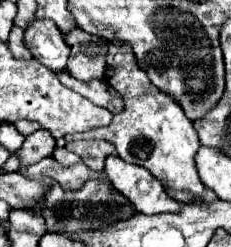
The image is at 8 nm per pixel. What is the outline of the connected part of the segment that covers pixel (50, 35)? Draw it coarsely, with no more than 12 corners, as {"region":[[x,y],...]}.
{"region":[[35,18],[23,36],[33,58],[65,70],[69,48],[51,20]]}

